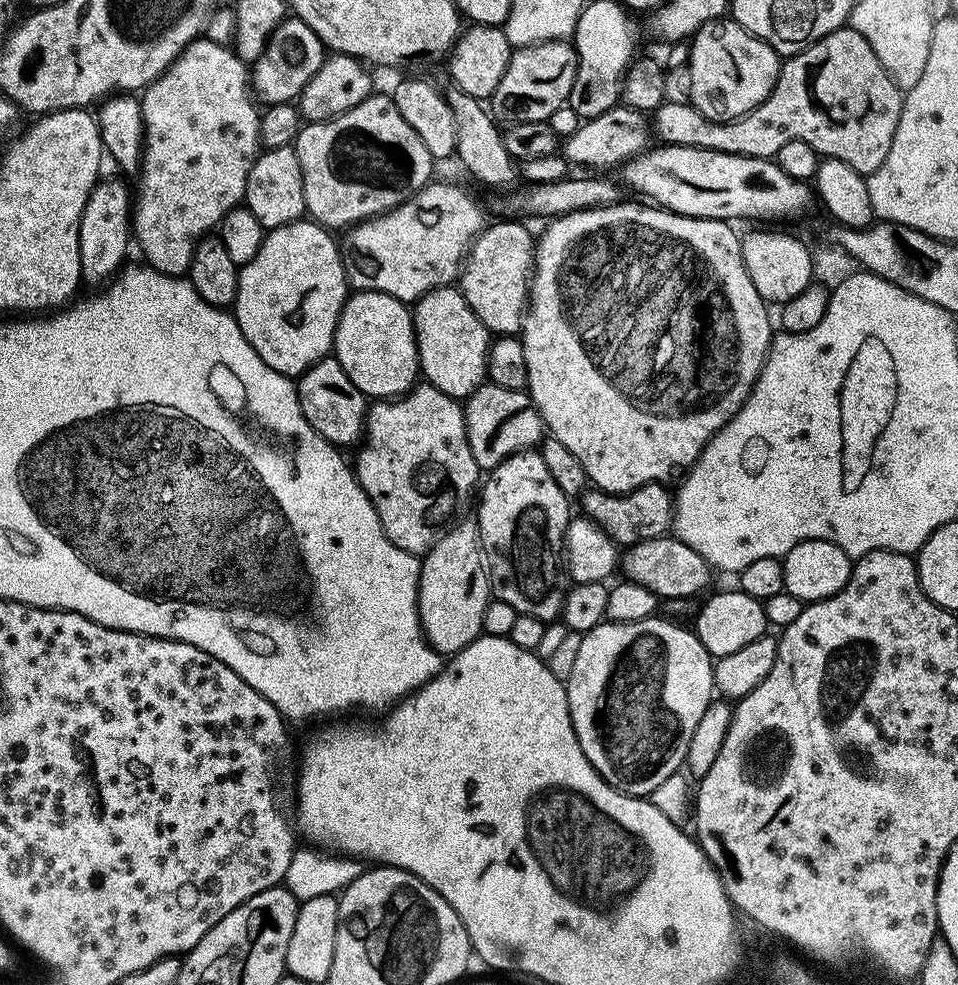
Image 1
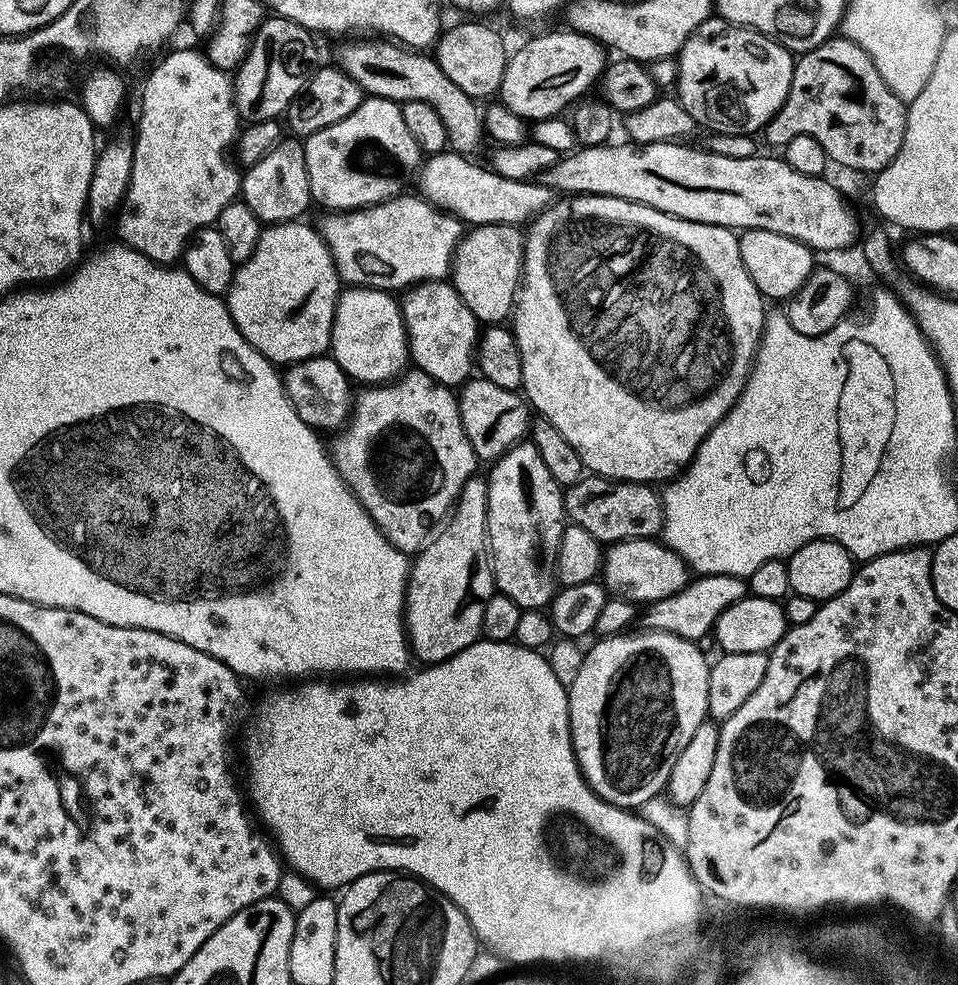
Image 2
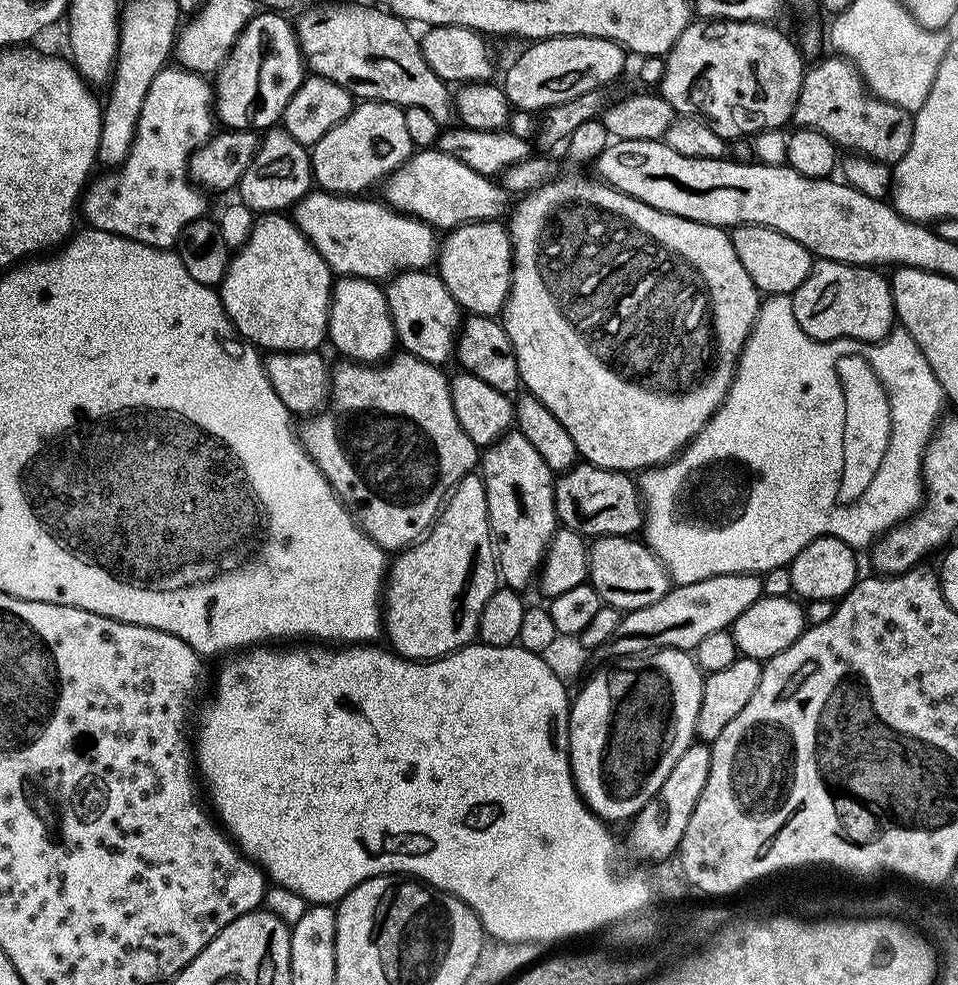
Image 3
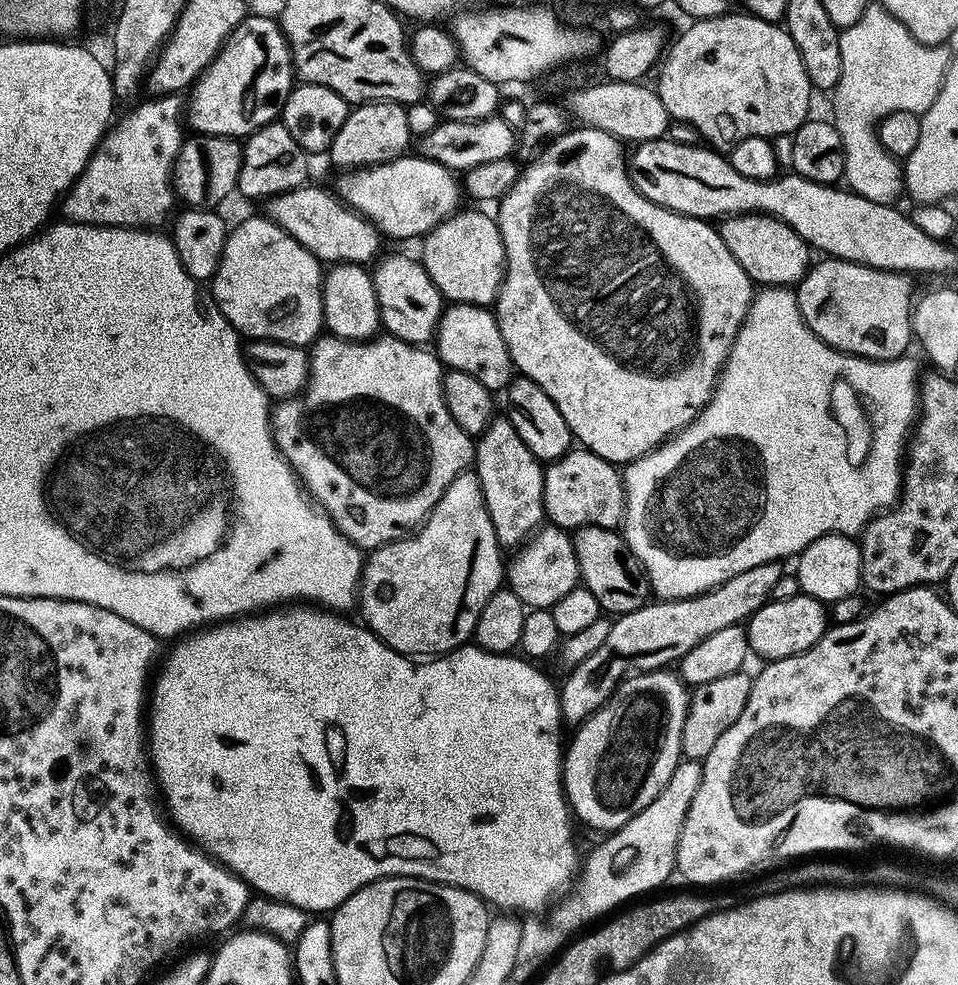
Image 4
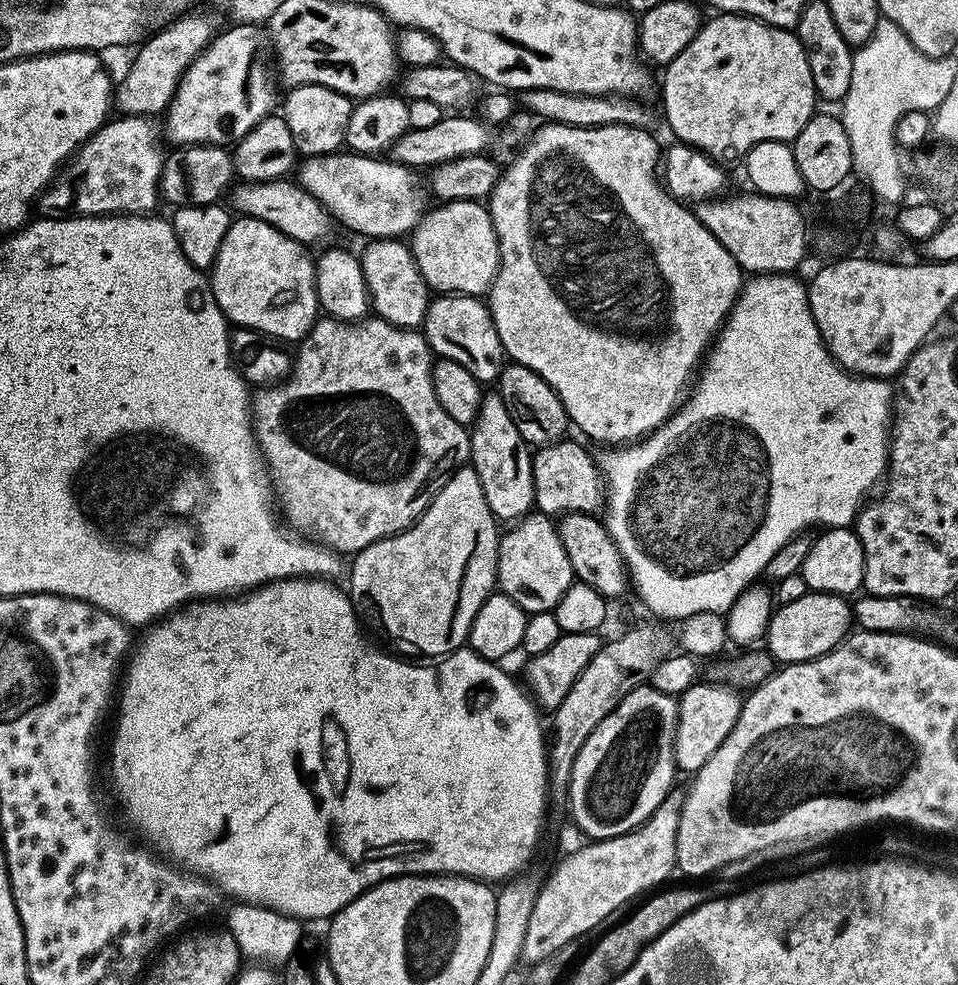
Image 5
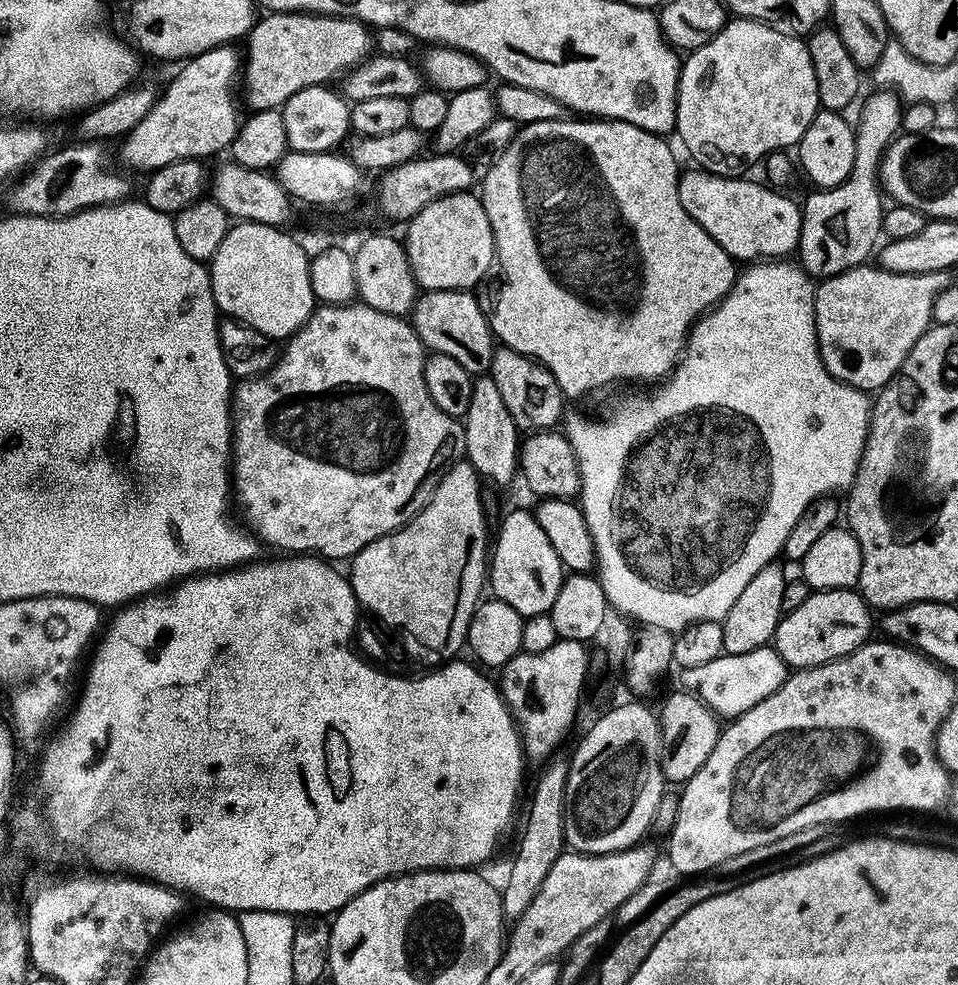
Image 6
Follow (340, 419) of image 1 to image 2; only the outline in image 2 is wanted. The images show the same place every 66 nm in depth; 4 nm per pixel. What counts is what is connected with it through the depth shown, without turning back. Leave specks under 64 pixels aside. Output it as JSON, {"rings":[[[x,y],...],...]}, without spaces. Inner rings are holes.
{"rings":[[[325,354],[301,364],[291,365],[283,373],[282,379],[294,410],[298,410],[298,418],[302,418],[302,422],[306,422],[306,426],[310,426],[317,433],[335,434],[352,419],[354,384],[331,355]]]}

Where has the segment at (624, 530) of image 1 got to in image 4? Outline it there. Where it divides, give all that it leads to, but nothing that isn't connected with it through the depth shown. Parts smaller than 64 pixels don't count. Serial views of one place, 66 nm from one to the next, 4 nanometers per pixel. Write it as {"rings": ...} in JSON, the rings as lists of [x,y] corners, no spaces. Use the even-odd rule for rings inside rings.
{"rings":[[[583,446],[573,447],[560,460],[547,465],[544,474],[544,515],[553,528],[579,530],[582,528],[619,529],[624,523],[628,499],[624,477],[615,464],[598,458]]]}

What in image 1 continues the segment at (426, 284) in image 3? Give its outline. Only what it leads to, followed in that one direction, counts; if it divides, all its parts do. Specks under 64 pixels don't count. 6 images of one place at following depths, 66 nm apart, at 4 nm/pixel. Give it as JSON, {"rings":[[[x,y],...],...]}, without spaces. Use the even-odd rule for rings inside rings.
{"rings":[[[456,286],[439,288],[416,301],[412,321],[416,327],[416,345],[420,355],[420,370],[423,379],[438,390],[442,390],[442,394],[446,394],[451,400],[466,402],[488,380],[488,349],[490,347],[488,328],[474,314],[470,302],[466,302],[463,292]]]}

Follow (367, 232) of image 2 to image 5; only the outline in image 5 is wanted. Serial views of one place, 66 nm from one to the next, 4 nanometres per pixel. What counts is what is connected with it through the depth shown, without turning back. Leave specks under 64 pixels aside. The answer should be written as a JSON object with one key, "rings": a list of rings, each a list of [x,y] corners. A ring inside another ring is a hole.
{"rings":[[[291,179],[275,180],[265,184],[240,184],[237,185],[230,196],[233,209],[243,217],[258,222],[266,222],[266,226],[274,226],[282,234],[294,238],[299,244],[313,246],[319,240],[324,240],[334,229],[334,221],[317,200],[305,188]]]}

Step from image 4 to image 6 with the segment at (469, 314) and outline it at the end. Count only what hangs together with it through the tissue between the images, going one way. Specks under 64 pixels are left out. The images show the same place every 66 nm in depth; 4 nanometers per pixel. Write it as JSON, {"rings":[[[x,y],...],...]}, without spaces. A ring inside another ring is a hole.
{"rings":[[[471,291],[424,292],[416,302],[414,327],[429,353],[446,354],[474,378],[484,378],[491,373],[498,341],[492,335],[485,305],[483,308],[472,296]]]}

